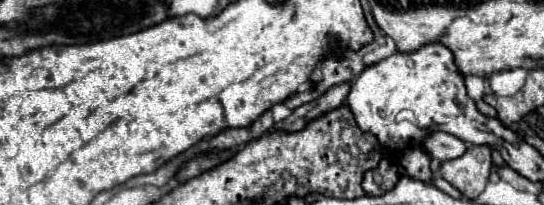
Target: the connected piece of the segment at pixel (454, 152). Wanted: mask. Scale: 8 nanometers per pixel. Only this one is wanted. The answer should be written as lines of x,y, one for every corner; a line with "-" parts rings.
430,132
426,134
426,138
422,140
422,148
426,150
426,154
432,160
432,172
434,176
438,176
438,164
458,158
466,152
466,144
446,132

